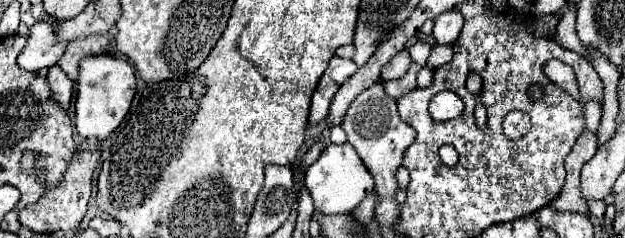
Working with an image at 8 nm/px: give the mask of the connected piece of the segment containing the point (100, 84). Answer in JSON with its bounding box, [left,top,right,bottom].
[75,54,135,140]

